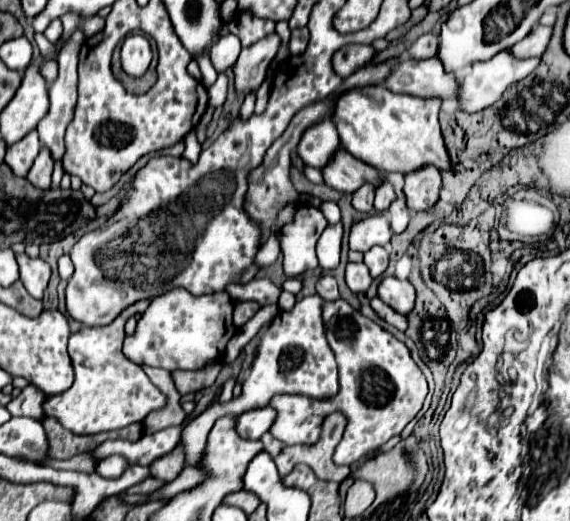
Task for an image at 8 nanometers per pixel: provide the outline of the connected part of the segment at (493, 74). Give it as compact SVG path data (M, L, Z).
M509 49L497 53L489 61L473 63L469 73L463 77L463 93L461 93L459 109L467 111L467 113L477 113L477 111L483 111L487 107L495 105L513 83L519 83L527 75L531 75L539 67L539 63L541 63L541 57L535 57L535 59L515 59Z

